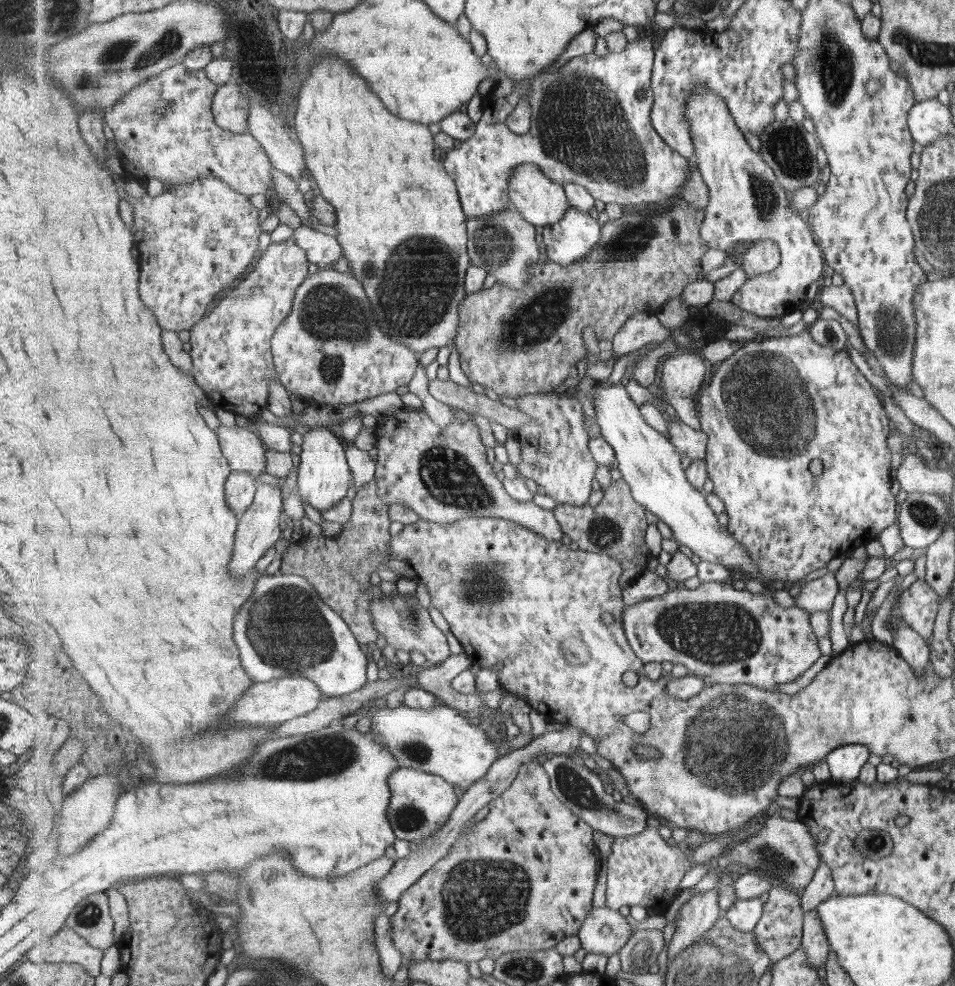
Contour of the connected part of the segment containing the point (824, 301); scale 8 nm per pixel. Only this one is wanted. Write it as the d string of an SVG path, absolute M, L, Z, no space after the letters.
M847 284L840 286L830 285L820 287L815 303L817 306L828 306L833 308L838 314L843 315L847 321L859 332L861 336L861 326L859 326L859 312L856 306L853 289Z

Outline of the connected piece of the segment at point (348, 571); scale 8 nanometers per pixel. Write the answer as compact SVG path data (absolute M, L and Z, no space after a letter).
M376 477L355 494L352 503L351 520L342 526L340 534L335 537L304 537L299 544L288 546L279 572L282 575L295 574L307 578L322 600L350 626L355 639L366 647L369 642L379 640L379 630L375 628L372 615L368 612L370 601L374 597L366 589L369 587L369 575L377 571L378 566L384 562L385 553L392 541L389 534L391 504L379 498Z

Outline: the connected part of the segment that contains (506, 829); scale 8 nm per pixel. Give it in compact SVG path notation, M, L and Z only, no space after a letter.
M535 760L521 765L517 778L511 783L511 787L505 790L499 798L491 801L488 806L490 810L484 819L477 823L475 829L465 832L459 836L455 844L449 849L445 858L439 860L429 872L426 872L417 883L407 889L401 899L395 914L391 916L393 921L393 941L395 946L401 951L405 960L412 959L431 961L442 961L447 959L479 962L483 958L493 960L517 951L541 951L556 947L565 937L579 934L579 929L585 923L585 917L593 909L593 892L597 886L597 865L601 860L599 850L593 842L594 828L590 823L585 822L579 815L575 814L567 805L563 804L551 786L551 778L541 760Z

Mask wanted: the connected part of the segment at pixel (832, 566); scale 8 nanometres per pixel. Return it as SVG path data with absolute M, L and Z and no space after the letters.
M844 555L834 558L828 564L828 572L825 576L806 583L795 599L796 607L803 608L810 614L817 611L827 611L829 614L840 594L840 585L836 573L847 559Z

